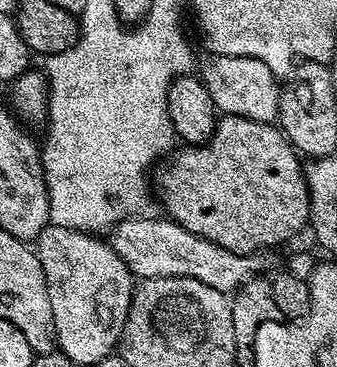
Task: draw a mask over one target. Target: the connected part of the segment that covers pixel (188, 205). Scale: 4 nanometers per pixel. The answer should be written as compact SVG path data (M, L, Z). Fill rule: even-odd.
M222 115L205 143L179 146L173 154L163 158L153 168L152 183L158 186L158 199L166 210L163 212L181 227L226 250L257 253L265 247L288 242L302 226L307 226L310 194L303 164L298 164L298 159L299 152L290 146L289 139L274 123L257 123L239 115Z

